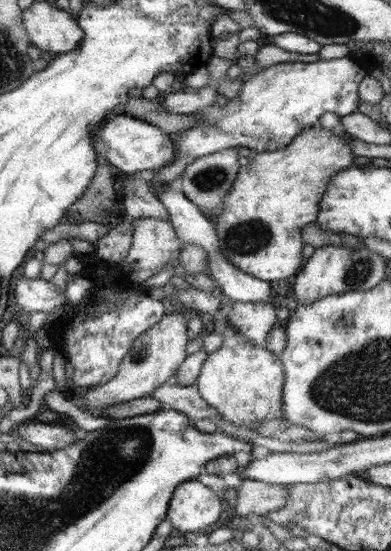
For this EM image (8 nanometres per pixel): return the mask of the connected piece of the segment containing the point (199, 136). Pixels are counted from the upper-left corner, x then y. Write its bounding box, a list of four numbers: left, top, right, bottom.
[148,57,368,194]

